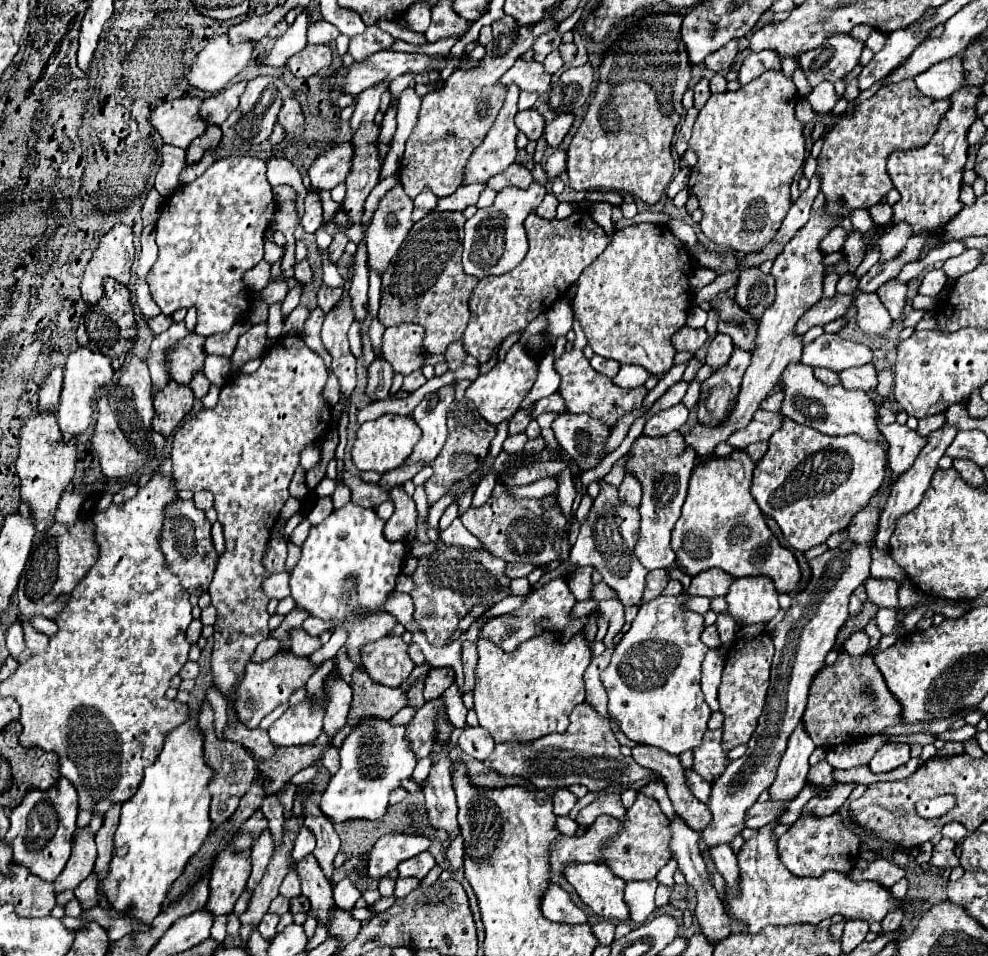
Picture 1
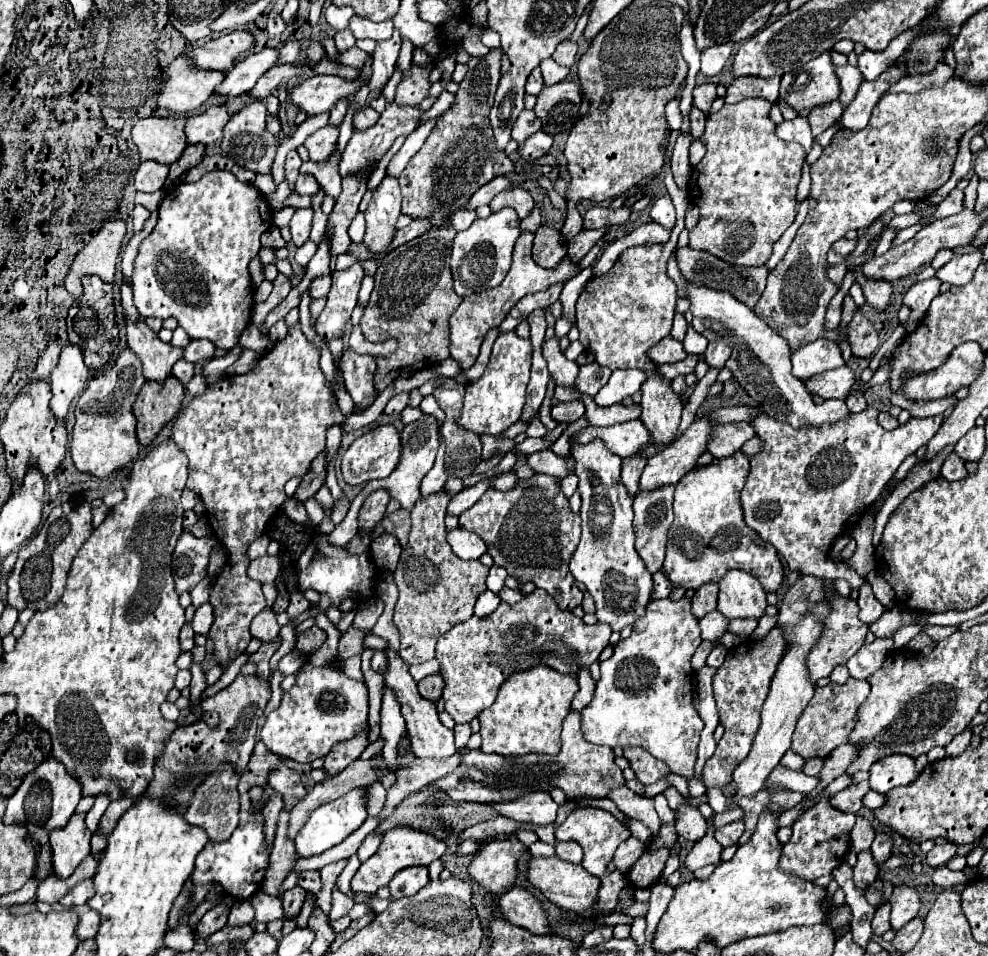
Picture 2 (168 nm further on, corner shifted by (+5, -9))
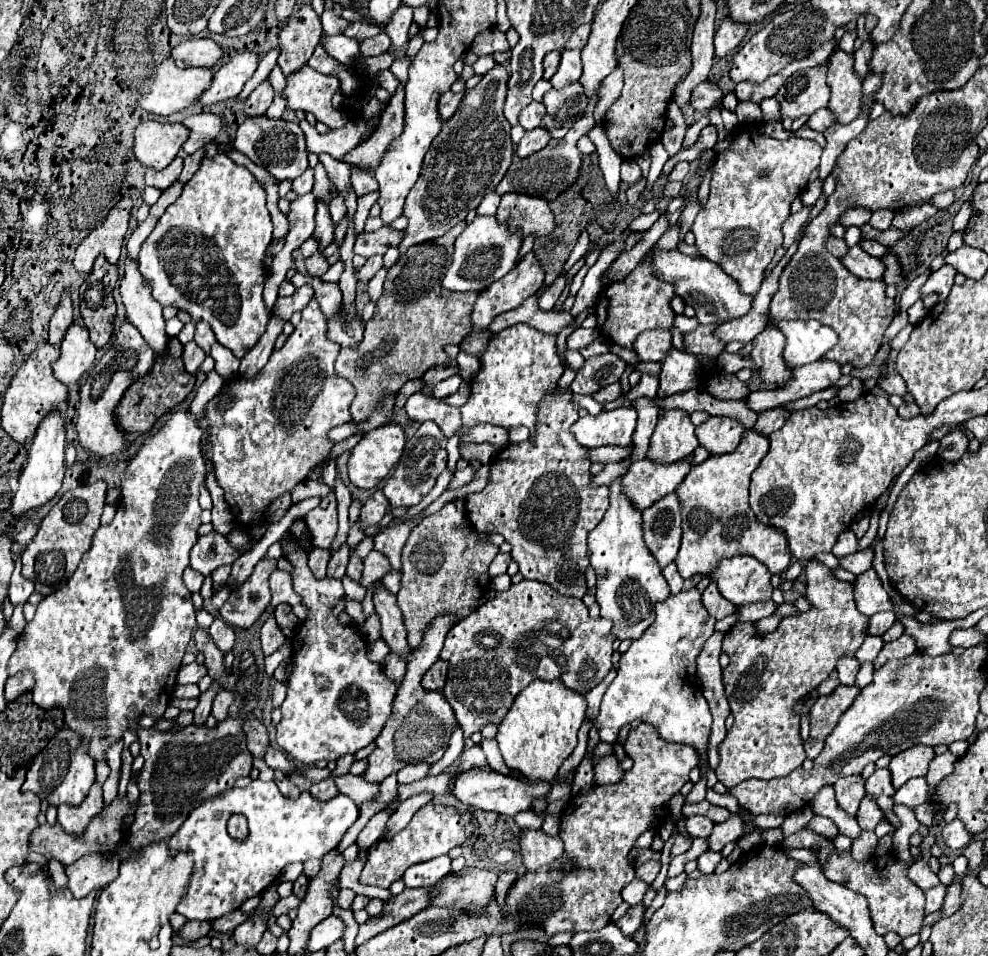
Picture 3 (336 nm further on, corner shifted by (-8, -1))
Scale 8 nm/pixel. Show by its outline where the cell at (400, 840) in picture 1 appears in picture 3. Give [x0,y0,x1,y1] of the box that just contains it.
[361,804,465,888]

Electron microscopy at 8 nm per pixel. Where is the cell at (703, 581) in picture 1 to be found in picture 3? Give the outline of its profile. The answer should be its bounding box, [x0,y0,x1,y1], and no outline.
[703,582,737,620]

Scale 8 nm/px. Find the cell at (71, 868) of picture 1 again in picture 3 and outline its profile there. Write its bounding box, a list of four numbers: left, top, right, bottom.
[57,782,103,834]

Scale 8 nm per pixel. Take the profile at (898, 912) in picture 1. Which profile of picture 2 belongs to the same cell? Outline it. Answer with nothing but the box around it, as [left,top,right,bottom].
[890,886,922,930]

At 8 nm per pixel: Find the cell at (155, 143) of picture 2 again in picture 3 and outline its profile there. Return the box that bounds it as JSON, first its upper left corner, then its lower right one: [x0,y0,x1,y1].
[135,120,189,170]

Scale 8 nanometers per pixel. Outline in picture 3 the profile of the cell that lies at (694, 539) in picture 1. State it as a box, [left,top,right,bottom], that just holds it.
[675,430,791,578]

